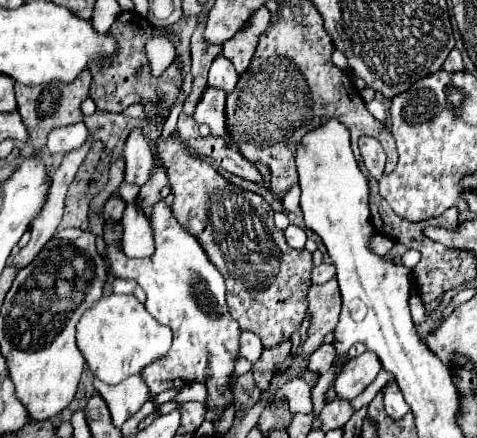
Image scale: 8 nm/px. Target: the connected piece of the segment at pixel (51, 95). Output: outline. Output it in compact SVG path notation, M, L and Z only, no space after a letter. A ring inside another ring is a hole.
M82 71L74 83L50 83L50 85L38 85L38 87L26 87L22 83L16 83L16 101L18 101L18 113L22 115L22 123L28 129L28 141L34 149L46 149L48 133L56 127L74 125L82 121L80 105L90 95L90 83L92 75L90 71Z

